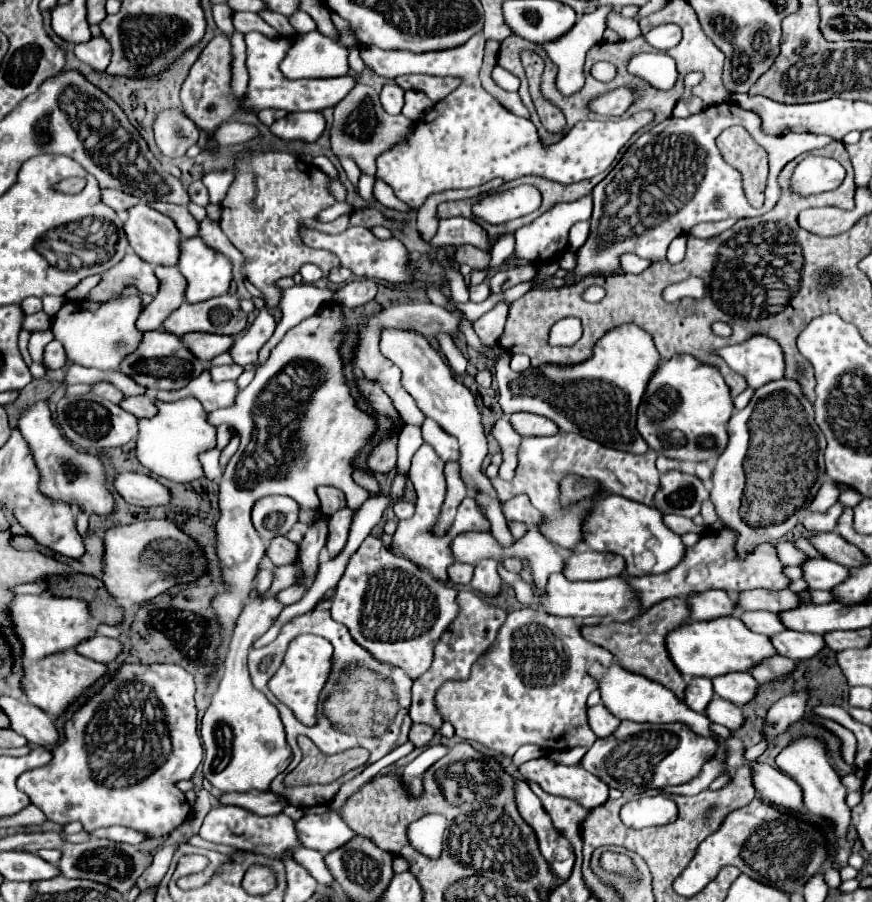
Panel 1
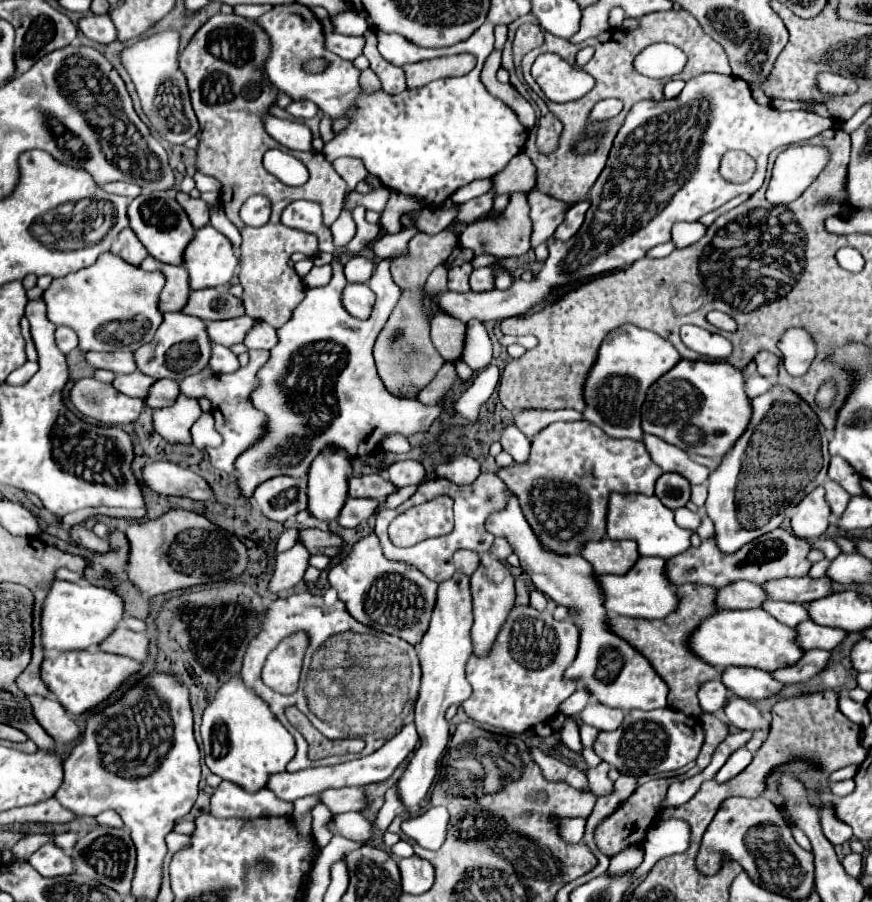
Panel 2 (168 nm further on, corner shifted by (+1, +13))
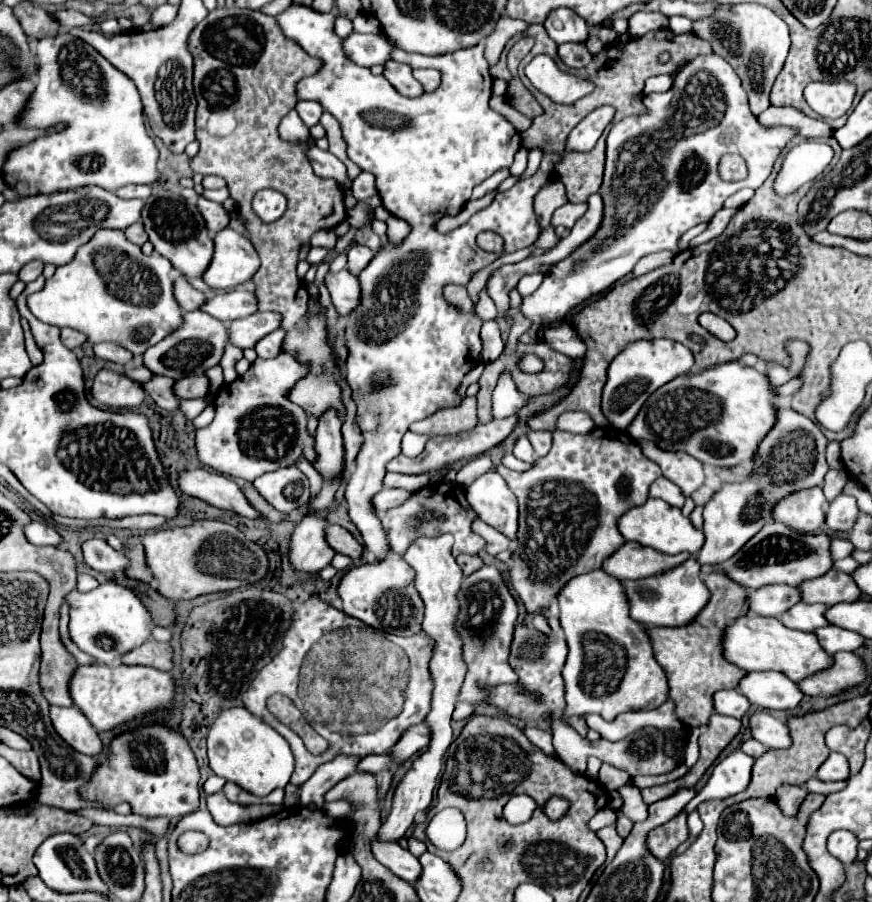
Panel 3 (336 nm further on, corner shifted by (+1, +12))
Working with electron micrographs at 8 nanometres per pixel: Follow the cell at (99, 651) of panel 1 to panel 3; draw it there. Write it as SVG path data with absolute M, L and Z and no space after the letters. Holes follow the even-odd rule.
M149 639L145 645L135 647L133 651L125 653L121 657L121 663L125 663L125 665L149 665L149 667L155 667L161 671L169 671L173 667L171 657L173 657L173 651L171 651L169 643L159 643L159 641Z

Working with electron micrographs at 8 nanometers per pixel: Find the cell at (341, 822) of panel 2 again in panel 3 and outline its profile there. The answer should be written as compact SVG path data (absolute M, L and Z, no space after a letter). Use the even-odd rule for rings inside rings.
M375 835L371 839L371 853L375 855L377 861L381 861L395 875L399 875L401 879L415 885L415 881L421 873L419 859L413 857L407 849L399 847L399 843L381 843L381 839Z

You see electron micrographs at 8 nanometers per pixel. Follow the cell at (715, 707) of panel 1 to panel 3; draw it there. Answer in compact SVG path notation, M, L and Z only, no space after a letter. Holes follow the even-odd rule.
M755 711L749 715L749 729L751 735L769 749L787 749L791 745L787 725L771 717L767 711Z

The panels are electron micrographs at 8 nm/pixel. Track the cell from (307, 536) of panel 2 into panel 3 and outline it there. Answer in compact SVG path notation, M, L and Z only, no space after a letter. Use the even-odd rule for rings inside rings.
M327 525L327 527L325 527L325 539L329 539L329 545L331 545L337 553L347 555L347 557L351 557L353 561L359 561L363 547L355 541L355 537L353 537L347 529L343 529L343 527L339 527L339 525Z

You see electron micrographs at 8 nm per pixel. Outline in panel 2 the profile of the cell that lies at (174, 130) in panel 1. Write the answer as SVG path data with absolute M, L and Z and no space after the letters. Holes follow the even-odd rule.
M167 30L137 40L131 46L125 46L119 52L119 58L137 88L145 116L151 120L161 138L171 144L185 144L191 136L197 134L199 124L191 108L187 80L179 68L177 54L179 54L179 32Z

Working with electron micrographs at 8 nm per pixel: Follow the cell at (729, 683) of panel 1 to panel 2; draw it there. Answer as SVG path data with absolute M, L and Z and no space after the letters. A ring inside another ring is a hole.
M729 666L725 668L721 682L739 698L745 700L763 700L779 694L785 684L775 680L769 672L757 668L739 668Z

